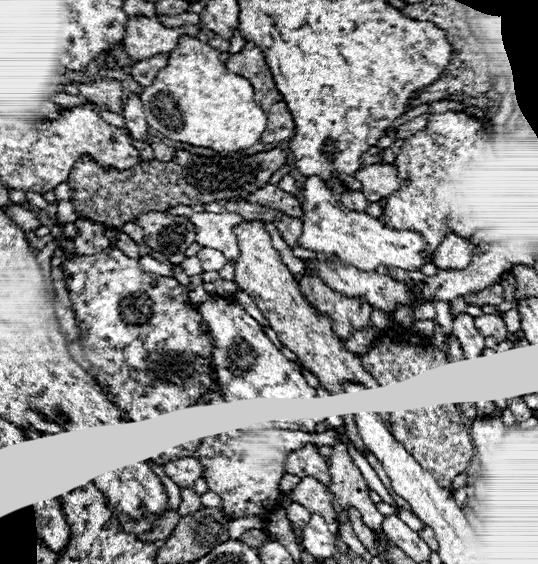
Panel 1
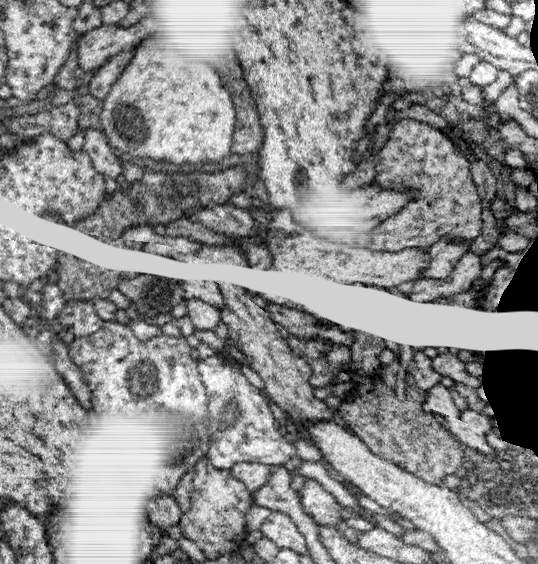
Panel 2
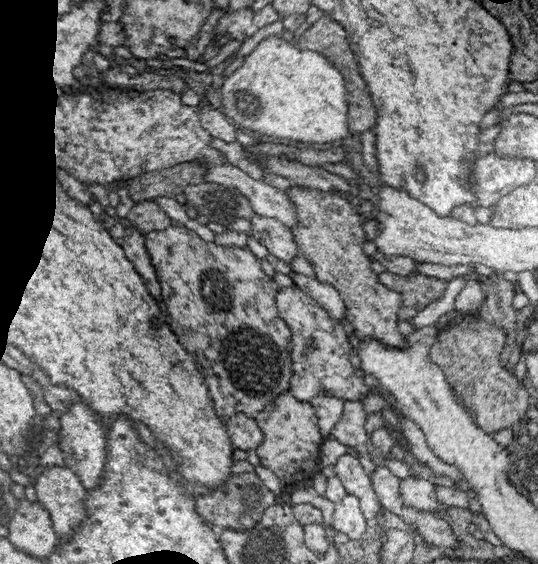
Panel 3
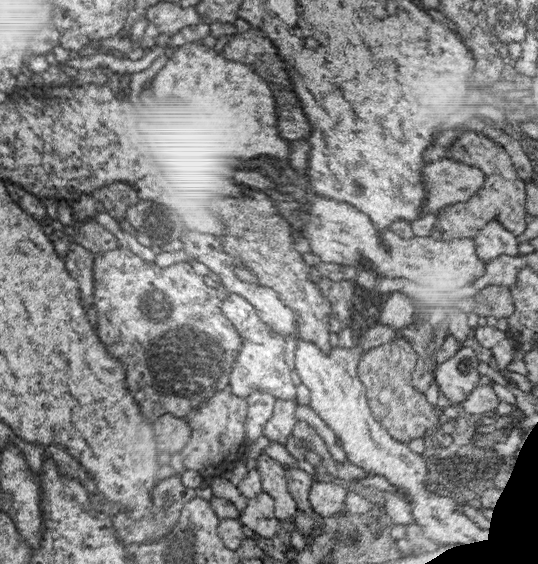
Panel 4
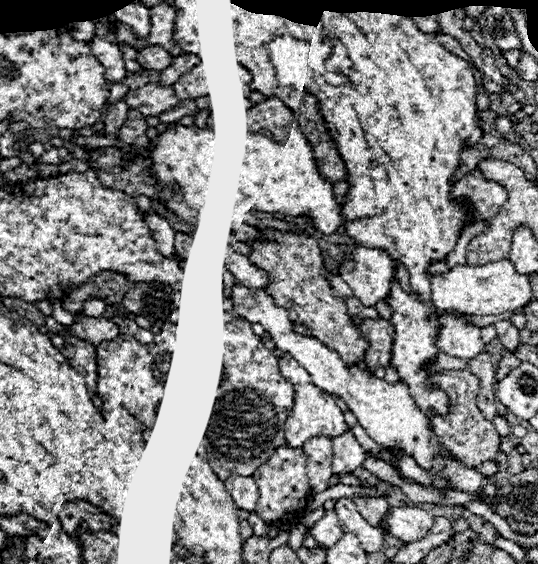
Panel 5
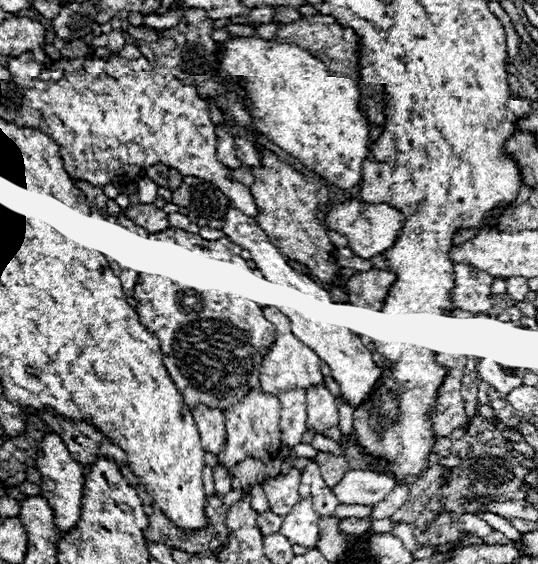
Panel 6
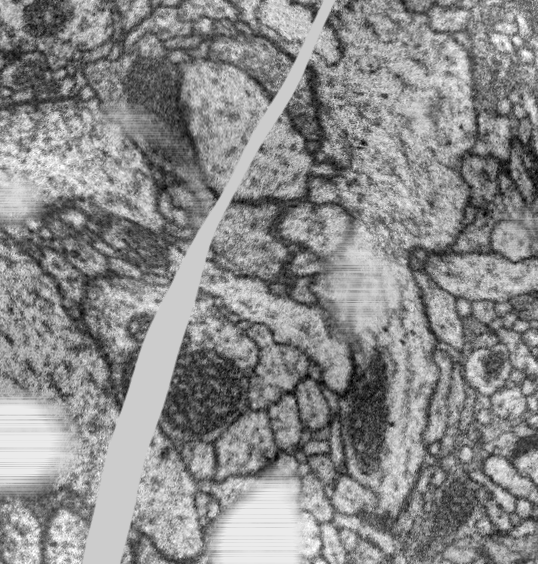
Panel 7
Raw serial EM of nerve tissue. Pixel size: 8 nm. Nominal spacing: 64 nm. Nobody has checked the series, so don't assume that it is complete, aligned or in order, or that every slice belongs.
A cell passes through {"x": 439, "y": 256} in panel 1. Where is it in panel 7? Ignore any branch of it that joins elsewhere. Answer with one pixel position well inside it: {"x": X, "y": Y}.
{"x": 511, "y": 239}

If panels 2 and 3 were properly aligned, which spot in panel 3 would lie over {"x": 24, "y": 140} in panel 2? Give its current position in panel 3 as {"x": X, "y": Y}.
{"x": 135, "y": 92}

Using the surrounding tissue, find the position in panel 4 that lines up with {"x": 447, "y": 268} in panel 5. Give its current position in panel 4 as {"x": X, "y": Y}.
{"x": 415, "y": 237}

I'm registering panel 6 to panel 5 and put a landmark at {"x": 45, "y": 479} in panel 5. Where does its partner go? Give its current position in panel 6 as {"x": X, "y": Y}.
{"x": 69, "y": 372}

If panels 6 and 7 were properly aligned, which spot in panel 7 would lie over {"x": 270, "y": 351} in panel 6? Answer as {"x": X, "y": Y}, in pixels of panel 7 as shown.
{"x": 255, "y": 368}

